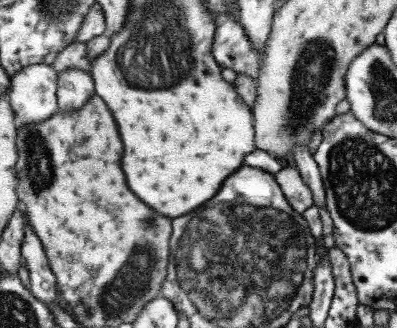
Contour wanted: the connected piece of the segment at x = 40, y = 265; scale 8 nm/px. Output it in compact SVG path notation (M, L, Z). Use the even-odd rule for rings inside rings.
M26 218L26 238L22 246L26 268L29 271L31 291L33 295L44 302L50 302L68 311L61 294L58 292L56 275L50 268L46 251L40 238L30 226Z

